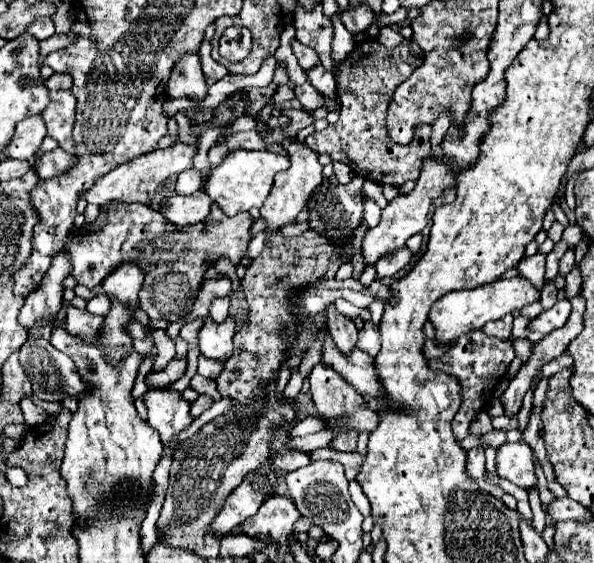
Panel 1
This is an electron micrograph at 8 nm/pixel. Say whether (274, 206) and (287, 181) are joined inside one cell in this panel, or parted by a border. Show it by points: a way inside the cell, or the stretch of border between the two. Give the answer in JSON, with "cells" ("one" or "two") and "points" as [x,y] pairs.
{"cells":"one","points":[[282,195]]}

